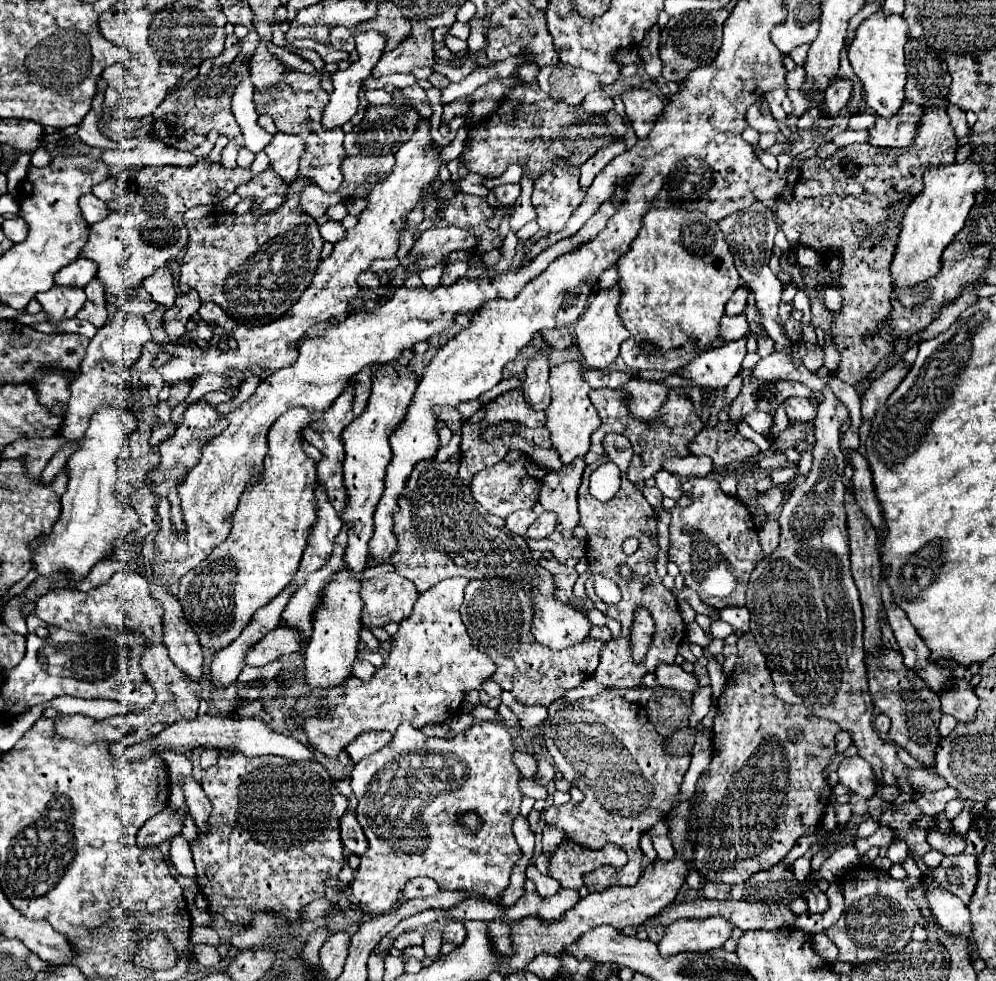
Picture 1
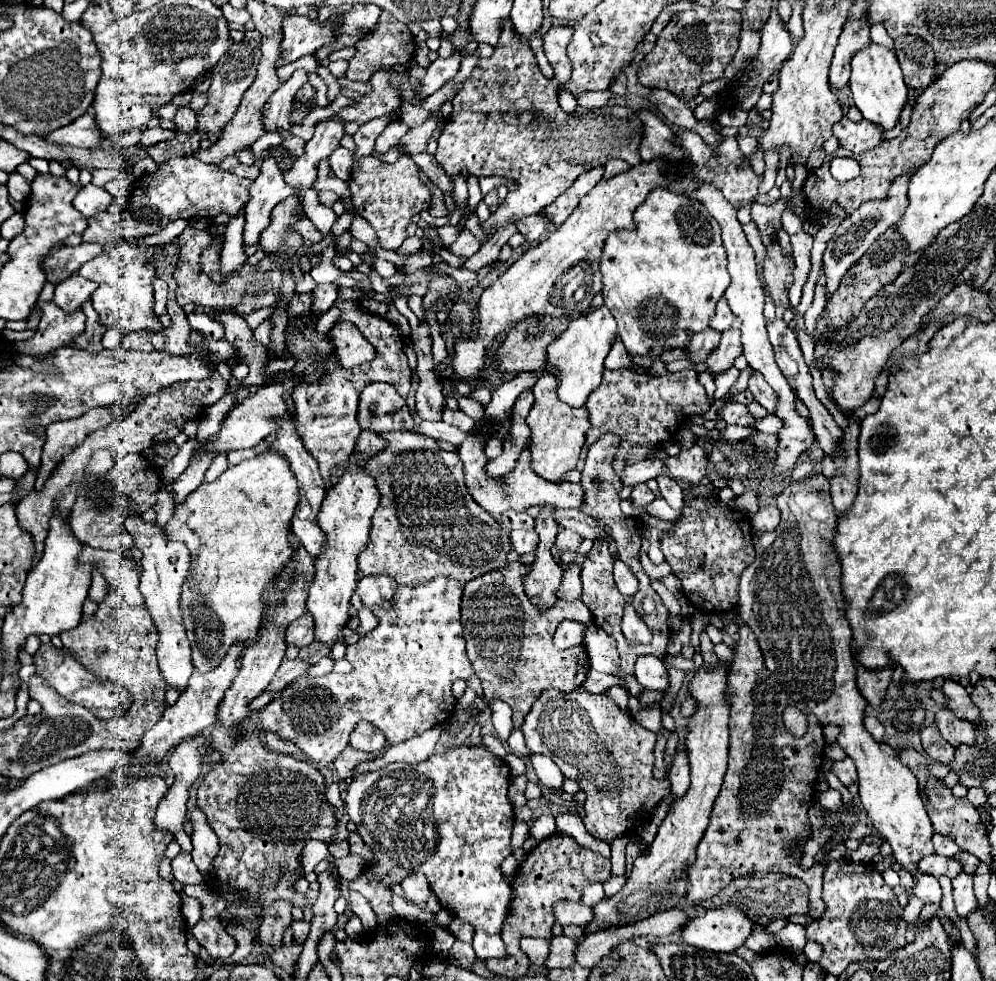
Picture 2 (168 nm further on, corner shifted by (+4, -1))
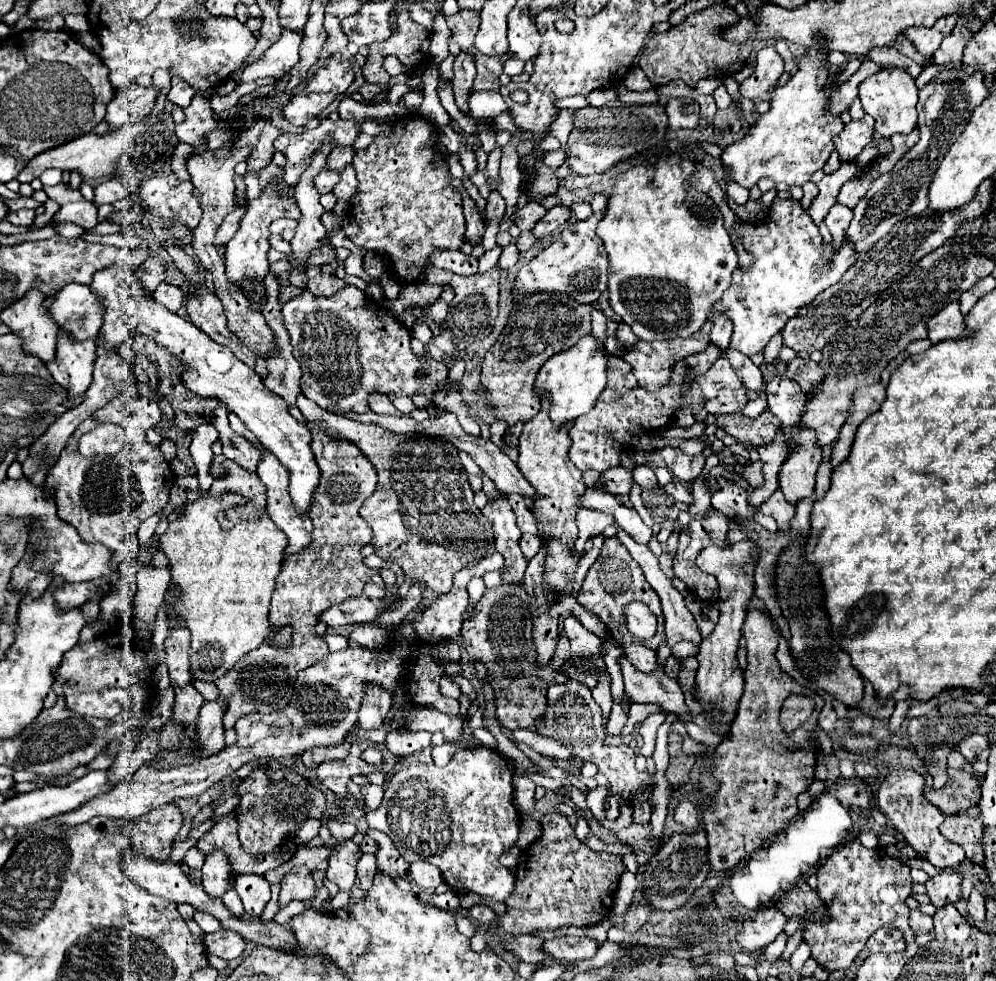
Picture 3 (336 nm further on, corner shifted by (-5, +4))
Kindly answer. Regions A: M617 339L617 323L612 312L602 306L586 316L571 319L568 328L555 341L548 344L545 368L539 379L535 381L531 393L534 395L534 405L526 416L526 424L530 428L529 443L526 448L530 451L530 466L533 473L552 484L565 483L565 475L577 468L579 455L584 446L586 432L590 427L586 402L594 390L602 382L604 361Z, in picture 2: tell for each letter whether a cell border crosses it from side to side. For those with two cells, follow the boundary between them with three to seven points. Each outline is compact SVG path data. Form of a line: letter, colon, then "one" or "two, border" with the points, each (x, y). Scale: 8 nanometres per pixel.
A: two, border (546, 371), (555, 378), (557, 383), (555, 392), (565, 404), (574, 407), (584, 406)

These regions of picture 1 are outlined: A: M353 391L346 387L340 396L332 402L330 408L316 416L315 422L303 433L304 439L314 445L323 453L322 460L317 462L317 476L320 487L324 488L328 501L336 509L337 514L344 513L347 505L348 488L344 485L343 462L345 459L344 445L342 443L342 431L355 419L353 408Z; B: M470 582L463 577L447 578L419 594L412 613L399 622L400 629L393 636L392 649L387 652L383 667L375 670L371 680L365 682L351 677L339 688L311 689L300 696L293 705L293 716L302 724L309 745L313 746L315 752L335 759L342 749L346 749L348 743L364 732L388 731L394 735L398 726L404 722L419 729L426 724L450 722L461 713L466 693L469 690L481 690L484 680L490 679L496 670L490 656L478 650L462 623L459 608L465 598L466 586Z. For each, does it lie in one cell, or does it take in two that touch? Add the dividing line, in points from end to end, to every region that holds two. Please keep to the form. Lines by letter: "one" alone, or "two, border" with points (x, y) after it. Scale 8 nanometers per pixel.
A: one
B: one

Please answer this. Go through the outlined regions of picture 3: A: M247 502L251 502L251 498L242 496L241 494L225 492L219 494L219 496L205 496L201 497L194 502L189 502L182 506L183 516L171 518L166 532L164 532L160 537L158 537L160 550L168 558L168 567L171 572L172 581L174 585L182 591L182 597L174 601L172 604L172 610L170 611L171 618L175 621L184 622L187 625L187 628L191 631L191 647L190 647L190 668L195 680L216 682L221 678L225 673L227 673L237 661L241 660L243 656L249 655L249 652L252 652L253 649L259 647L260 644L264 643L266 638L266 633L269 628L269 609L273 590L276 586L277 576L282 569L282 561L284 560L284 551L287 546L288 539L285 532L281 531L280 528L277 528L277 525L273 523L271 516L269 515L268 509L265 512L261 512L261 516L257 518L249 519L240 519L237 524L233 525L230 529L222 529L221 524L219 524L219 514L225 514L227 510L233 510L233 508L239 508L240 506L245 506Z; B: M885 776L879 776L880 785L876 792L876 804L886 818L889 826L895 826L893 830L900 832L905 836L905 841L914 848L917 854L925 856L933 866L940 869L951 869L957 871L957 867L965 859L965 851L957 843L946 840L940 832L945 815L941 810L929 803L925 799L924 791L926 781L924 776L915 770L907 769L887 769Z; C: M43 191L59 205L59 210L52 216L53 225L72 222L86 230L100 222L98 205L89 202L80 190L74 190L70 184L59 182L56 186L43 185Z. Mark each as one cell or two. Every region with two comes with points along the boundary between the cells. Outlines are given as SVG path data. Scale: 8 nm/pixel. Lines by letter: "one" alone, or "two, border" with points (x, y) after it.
A: one
B: one
C: one

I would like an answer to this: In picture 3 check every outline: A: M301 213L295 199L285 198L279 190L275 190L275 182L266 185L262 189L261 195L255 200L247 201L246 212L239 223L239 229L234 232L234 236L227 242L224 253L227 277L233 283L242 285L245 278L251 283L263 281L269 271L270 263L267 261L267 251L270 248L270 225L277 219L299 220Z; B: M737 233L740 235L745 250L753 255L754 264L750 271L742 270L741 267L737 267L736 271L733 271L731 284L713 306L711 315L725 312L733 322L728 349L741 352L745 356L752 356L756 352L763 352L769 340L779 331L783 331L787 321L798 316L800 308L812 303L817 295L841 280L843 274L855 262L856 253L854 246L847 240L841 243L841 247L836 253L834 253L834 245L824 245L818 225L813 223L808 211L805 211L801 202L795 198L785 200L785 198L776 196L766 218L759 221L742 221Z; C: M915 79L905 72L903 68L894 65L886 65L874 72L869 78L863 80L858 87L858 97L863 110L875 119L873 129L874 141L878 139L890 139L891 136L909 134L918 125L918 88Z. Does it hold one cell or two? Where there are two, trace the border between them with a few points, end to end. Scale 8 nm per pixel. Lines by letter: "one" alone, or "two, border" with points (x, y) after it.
A: one
B: one
C: one

